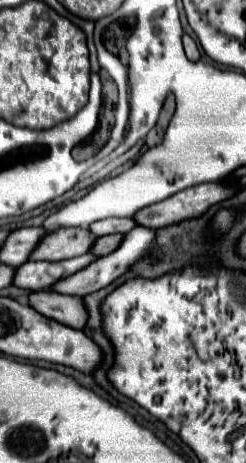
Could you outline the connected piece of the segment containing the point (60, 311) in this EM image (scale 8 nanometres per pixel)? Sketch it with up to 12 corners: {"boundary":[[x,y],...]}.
{"boundary":[[49,290],[27,296],[39,314],[81,330],[83,300]]}

